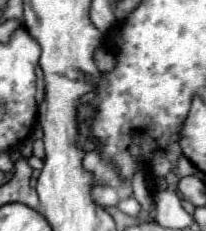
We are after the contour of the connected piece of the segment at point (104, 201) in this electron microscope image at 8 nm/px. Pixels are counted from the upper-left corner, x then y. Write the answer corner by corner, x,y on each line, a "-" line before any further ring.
94,187
92,189
92,199
100,207
112,207
112,205
118,205
120,195
112,187

